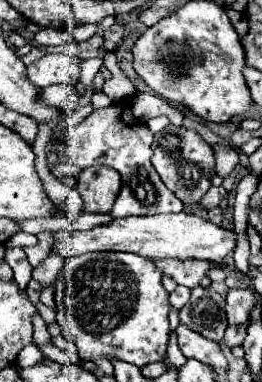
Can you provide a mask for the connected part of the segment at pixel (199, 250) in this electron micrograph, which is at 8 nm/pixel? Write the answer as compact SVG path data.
M177 213L177 215L147 215L147 217L125 217L113 219L109 225L95 227L89 231L57 231L55 245L59 253L69 259L73 255L89 251L131 251L141 257L177 257L185 259L205 259L205 261L223 261L237 247L237 231L225 229L209 219Z

